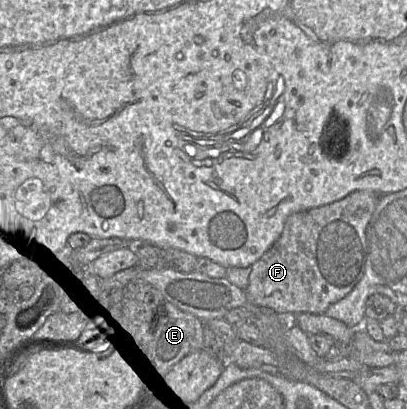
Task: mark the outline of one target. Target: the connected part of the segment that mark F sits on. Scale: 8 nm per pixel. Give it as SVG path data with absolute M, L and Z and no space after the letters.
M358 190L333 203L290 215L284 223L283 231L278 240L251 266L249 285L245 289L248 302L261 309L270 309L278 314L325 314L330 305L344 298L354 288L365 272L368 255L367 227L381 195L384 194L378 194L370 190Z

